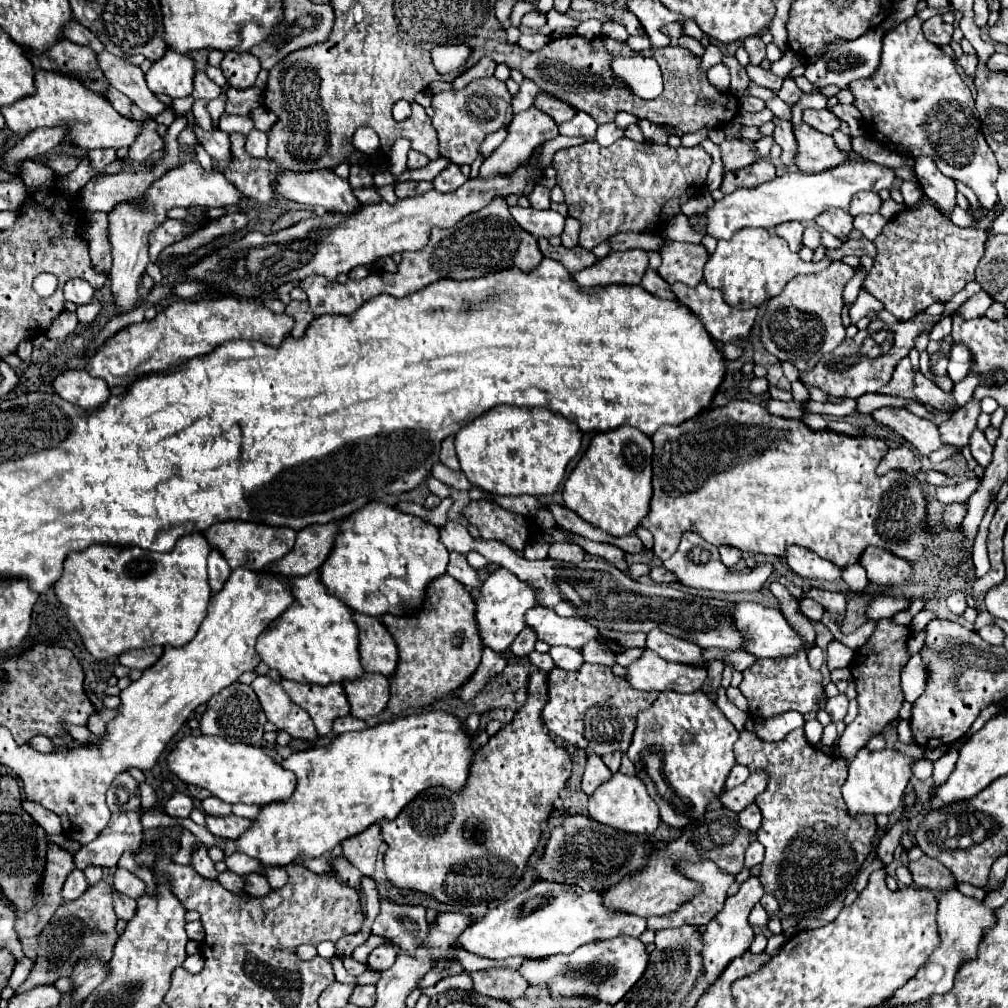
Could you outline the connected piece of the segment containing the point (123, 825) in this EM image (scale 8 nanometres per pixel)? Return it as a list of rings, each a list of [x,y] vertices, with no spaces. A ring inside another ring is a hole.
[[[141,811],[139,813],[113,813],[107,827],[93,841],[83,845],[75,855],[75,867],[85,869],[89,865],[95,867],[115,867],[119,857],[129,851],[141,851],[143,843],[143,827],[141,827]]]

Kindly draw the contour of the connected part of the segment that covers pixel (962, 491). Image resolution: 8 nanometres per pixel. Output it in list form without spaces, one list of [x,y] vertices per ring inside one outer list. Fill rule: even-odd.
[[[979,479],[969,481],[967,485],[945,485],[945,487],[937,487],[935,499],[941,503],[955,503],[955,501],[967,501],[969,495],[973,495],[973,491],[977,489]]]

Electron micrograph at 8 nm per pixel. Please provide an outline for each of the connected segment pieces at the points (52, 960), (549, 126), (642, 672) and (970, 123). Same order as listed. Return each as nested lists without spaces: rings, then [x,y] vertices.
[[[99,881],[97,885],[87,889],[79,899],[61,903],[45,931],[41,931],[41,935],[37,937],[39,939],[37,959],[33,961],[29,977],[21,987],[17,987],[15,995],[21,995],[21,991],[31,991],[37,985],[57,983],[59,977],[69,977],[73,973],[73,967],[79,961],[87,959],[91,953],[93,957],[101,959],[101,963],[107,963],[111,959],[113,945],[119,937],[119,933],[115,931],[115,923],[117,917],[111,903],[111,887],[105,881]]]
[[[537,107],[517,113],[507,131],[507,139],[493,151],[489,159],[483,161],[479,173],[481,177],[495,173],[507,175],[515,171],[525,163],[525,159],[529,159],[533,149],[559,135],[557,123],[549,119],[549,115],[543,115],[543,111],[537,111]]]
[[[643,649],[643,655],[627,667],[625,679],[633,689],[641,691],[695,693],[707,679],[707,671],[703,667],[669,663],[657,657],[655,651]]]
[[[915,15],[907,19],[905,23],[899,23],[893,31],[889,31],[883,37],[881,67],[877,69],[873,79],[855,81],[849,85],[849,89],[855,93],[855,107],[863,113],[863,129],[867,135],[873,135],[887,149],[893,149],[895,153],[901,153],[913,159],[921,155],[931,157],[937,163],[937,167],[943,171],[943,175],[969,185],[975,191],[979,203],[987,211],[991,211],[999,199],[997,189],[995,189],[999,165],[995,161],[993,151],[985,143],[971,91],[967,89],[961,75],[957,73],[955,61],[947,57],[937,45],[929,43],[923,37],[921,25],[923,21]]]

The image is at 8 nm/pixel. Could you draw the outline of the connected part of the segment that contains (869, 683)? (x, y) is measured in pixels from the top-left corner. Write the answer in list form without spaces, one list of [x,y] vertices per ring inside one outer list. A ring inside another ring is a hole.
[[[893,619],[877,621],[877,627],[869,641],[855,651],[853,663],[851,663],[851,675],[857,685],[857,703],[859,713],[853,723],[845,727],[845,733],[839,739],[839,751],[843,753],[845,761],[851,763],[855,753],[865,747],[865,743],[881,733],[893,719],[897,719],[899,709],[903,705],[903,691],[901,691],[901,669],[909,661],[909,649],[907,639],[911,635],[911,629],[907,625],[899,625]]]

